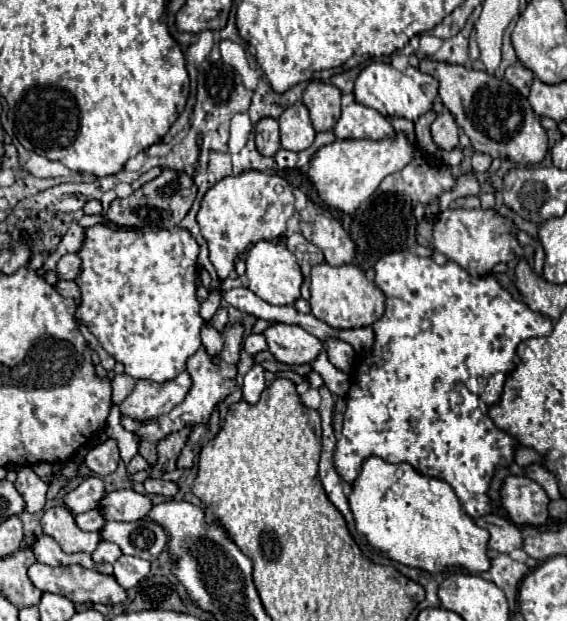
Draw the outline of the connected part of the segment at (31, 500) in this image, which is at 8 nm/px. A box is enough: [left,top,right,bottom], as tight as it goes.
[16,467,46,513]

